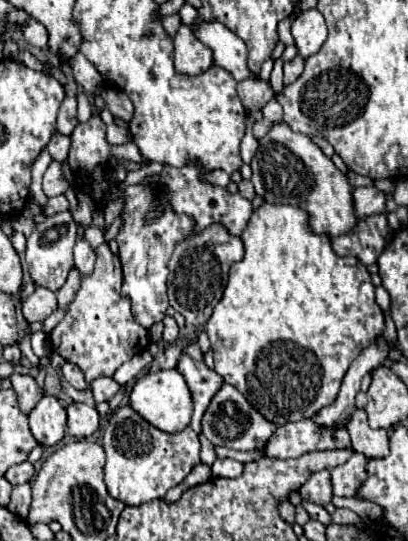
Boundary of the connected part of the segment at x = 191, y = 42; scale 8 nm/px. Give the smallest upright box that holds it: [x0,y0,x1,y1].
[173,26,213,76]

